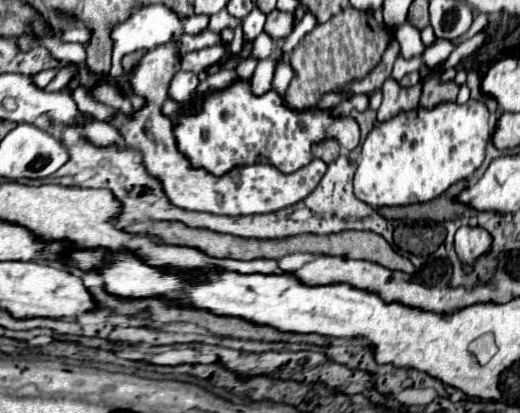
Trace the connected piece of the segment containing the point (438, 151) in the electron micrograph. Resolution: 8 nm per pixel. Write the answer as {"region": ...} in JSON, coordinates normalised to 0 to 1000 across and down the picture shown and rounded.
{"region":[[[902,240],[898,249],[844,249],[833,264],[794,264],[779,269],[752,293],[721,308],[698,346],[694,395],[683,419],[683,472],[717,496],[717,501],[760,501],[760,496],[790,496],[813,492],[844,477],[867,448],[887,433],[898,433],[917,404],[925,404],[933,385],[933,356],[944,337],[944,298],[940,264],[933,249]]]}

